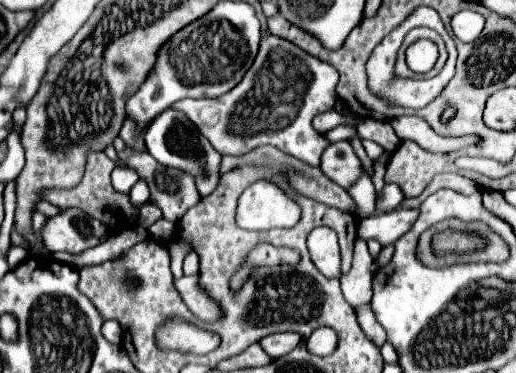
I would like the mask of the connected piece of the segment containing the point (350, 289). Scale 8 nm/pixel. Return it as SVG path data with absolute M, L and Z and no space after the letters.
M356 240L352 270L346 276L340 278L344 298L352 306L366 304L372 298L372 274L370 274L370 264L372 262L374 262L374 258L368 252L366 240Z

